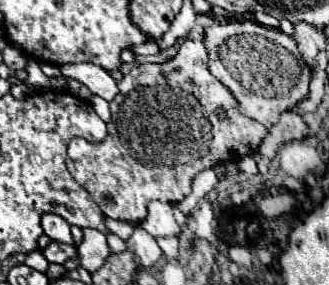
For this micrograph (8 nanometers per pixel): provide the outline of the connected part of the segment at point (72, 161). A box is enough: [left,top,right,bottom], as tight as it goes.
[67,39,269,223]

